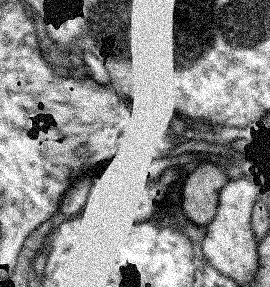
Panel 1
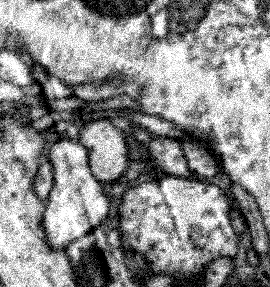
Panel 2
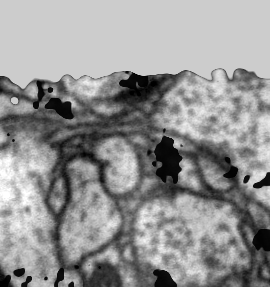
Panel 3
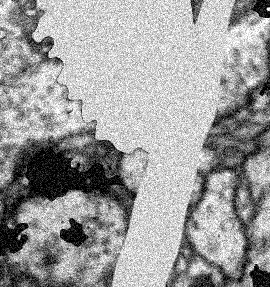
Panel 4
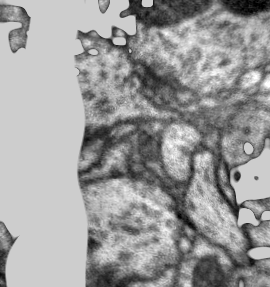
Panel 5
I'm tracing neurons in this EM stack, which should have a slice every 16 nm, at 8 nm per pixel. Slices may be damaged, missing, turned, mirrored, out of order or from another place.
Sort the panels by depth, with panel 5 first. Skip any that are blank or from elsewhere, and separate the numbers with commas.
5, 4, 3, 2, 1

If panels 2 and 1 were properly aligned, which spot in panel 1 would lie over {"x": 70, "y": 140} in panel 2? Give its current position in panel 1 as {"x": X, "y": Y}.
{"x": 237, "y": 180}

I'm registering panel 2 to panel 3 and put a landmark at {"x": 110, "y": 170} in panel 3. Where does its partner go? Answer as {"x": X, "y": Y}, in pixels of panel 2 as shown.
{"x": 96, "y": 155}

